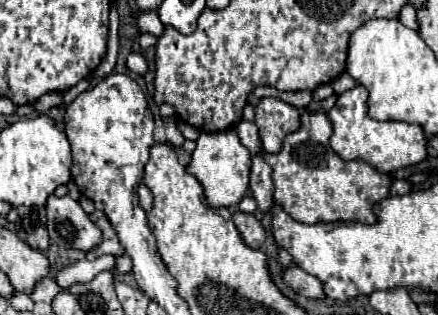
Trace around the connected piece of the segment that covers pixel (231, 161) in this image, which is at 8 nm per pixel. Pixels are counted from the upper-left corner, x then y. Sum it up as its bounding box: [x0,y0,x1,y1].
[187,128,251,208]

